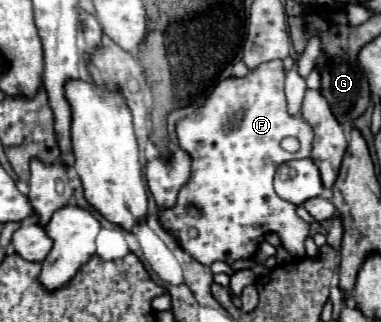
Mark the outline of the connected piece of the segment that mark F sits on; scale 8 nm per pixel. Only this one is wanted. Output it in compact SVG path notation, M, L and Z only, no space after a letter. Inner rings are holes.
M268 61L242 79L220 81L204 107L182 119L176 127L178 145L192 157L192 173L186 185L180 189L176 205L172 209L160 211L160 221L178 239L182 249L186 249L202 265L212 265L214 261L224 261L230 265L238 259L250 259L256 255L254 247L258 247L260 239L268 233L278 233L284 249L292 257L306 255L304 239L308 237L308 223L296 215L296 205L276 195L272 185L276 167L280 163L310 157L314 137L312 127L304 119L288 115L284 77L286 73L282 71L282 61ZM286 137L296 137L300 141L300 149L296 153L282 149L280 143Z

